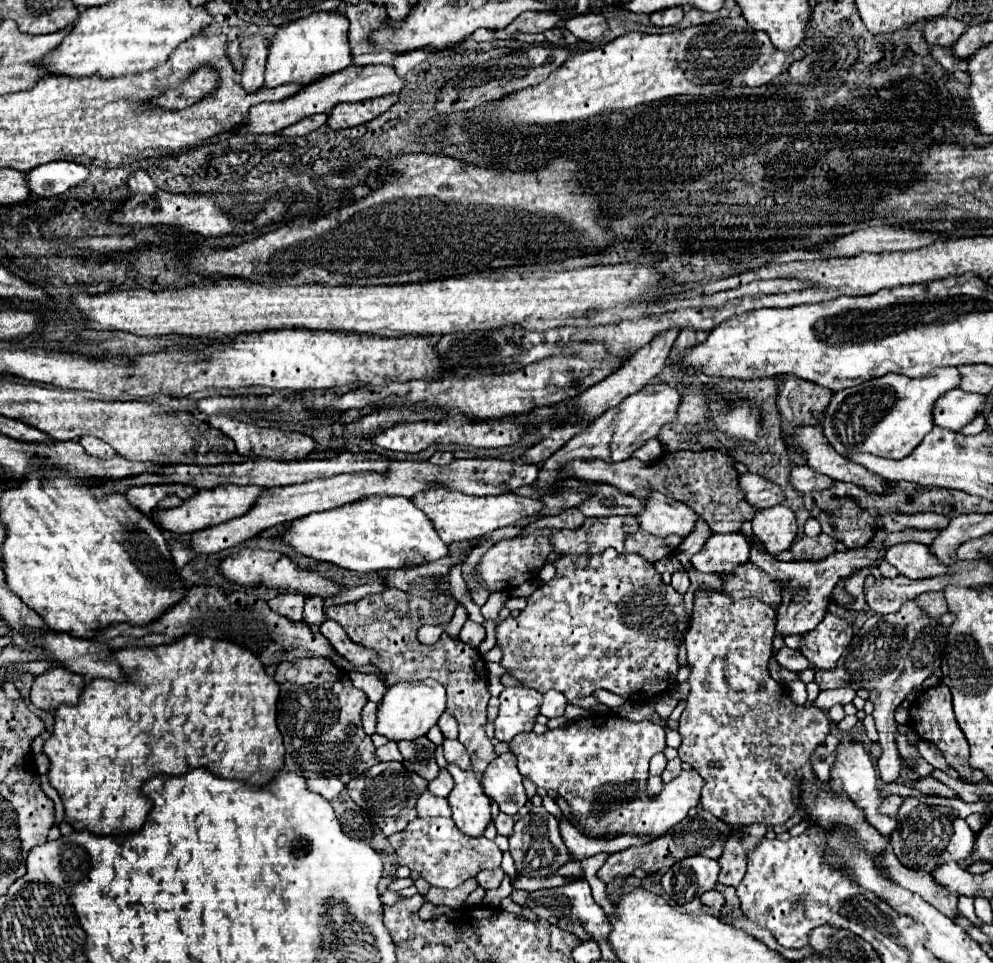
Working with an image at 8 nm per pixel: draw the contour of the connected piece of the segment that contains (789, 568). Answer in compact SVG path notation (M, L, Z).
M908 529L908 531L902 531L902 533L888 533L886 539L884 539L884 545L882 549L874 549L872 543L866 543L864 547L856 547L856 549L848 549L844 553L832 553L828 557L824 557L822 561L814 563L814 561L794 561L794 563L784 563L784 561L778 561L776 557L764 553L760 549L760 545L756 541L750 539L750 561L760 567L762 571L766 571L772 579L776 581L782 581L786 587L790 589L784 589L784 597L782 597L782 603L778 605L778 615L776 615L776 635L798 635L798 633L808 633L812 631L826 615L828 611L828 605L832 601L832 591L834 587L838 585L838 581L850 577L854 571L860 571L864 567L870 567L870 565L876 565L880 559L884 559L886 555L886 549L898 545L898 543L910 543L910 541L916 541L916 543L932 543L936 537L938 537L940 531L922 531L922 529Z

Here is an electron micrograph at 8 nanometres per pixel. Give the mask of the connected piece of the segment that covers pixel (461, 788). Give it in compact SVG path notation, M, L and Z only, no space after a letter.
M448 765L446 769L456 781L454 789L448 795L456 827L470 837L484 835L486 827L492 821L492 813L490 813L490 799L482 793L476 773L464 771L454 765Z

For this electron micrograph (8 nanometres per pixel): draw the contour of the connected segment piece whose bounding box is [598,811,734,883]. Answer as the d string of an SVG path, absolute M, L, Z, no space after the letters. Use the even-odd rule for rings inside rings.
M700 811L694 819L686 817L682 819L678 825L674 825L666 835L650 841L644 845L637 847L630 847L630 849L624 849L620 853L612 853L608 857L608 861L602 865L602 869L598 871L598 877L604 881L604 883L610 883L612 879L616 877L630 877L634 869L642 869L646 871L648 875L656 873L658 869L662 867L672 867L674 863L686 859L686 857L692 857L692 855L704 855L704 857L710 857L710 859L720 859L722 851L724 851L724 843L726 839L732 835L732 827L720 819L716 819L714 815L710 815L708 811Z

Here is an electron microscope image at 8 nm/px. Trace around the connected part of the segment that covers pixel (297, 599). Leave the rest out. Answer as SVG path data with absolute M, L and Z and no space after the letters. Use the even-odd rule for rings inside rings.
M280 594L268 603L272 611L288 617L290 621L302 621L305 597L303 595Z

